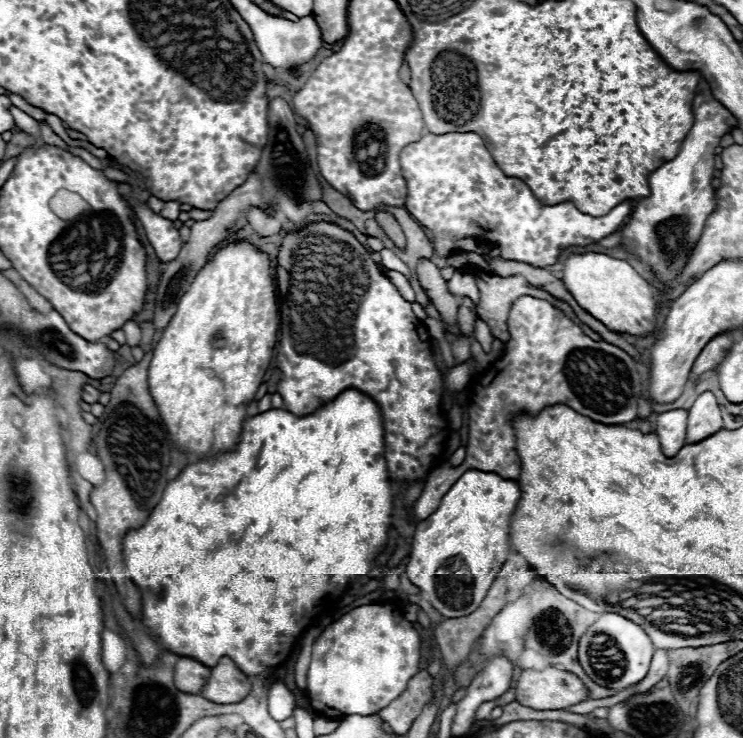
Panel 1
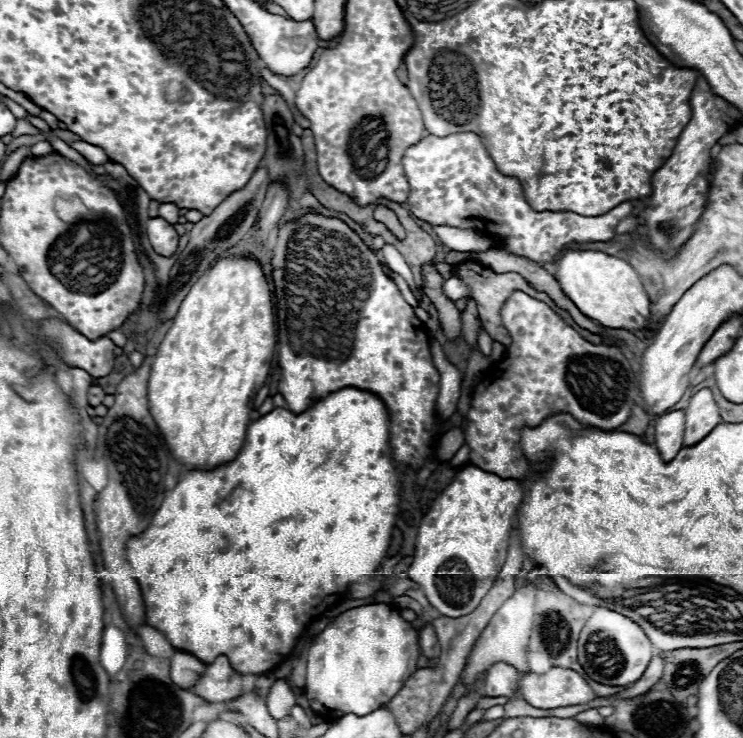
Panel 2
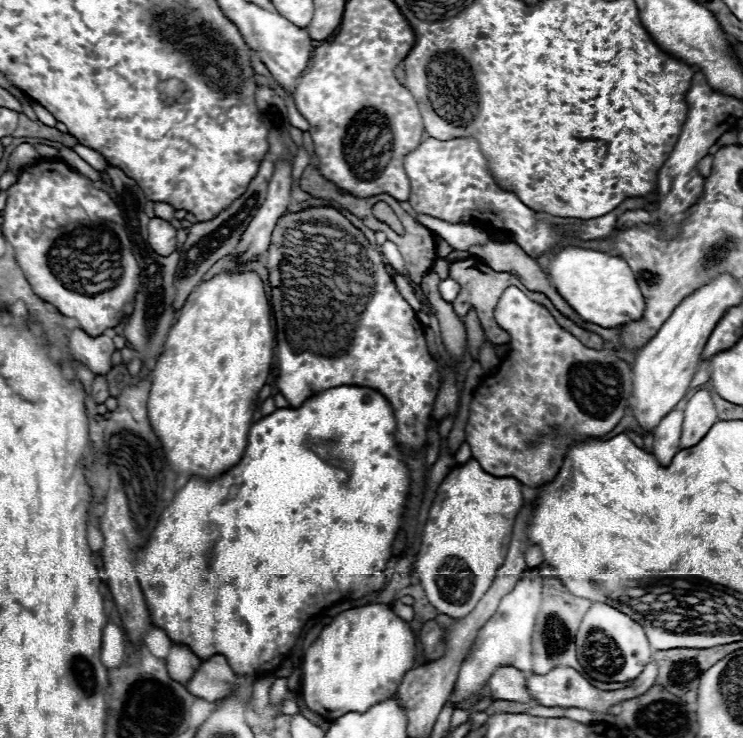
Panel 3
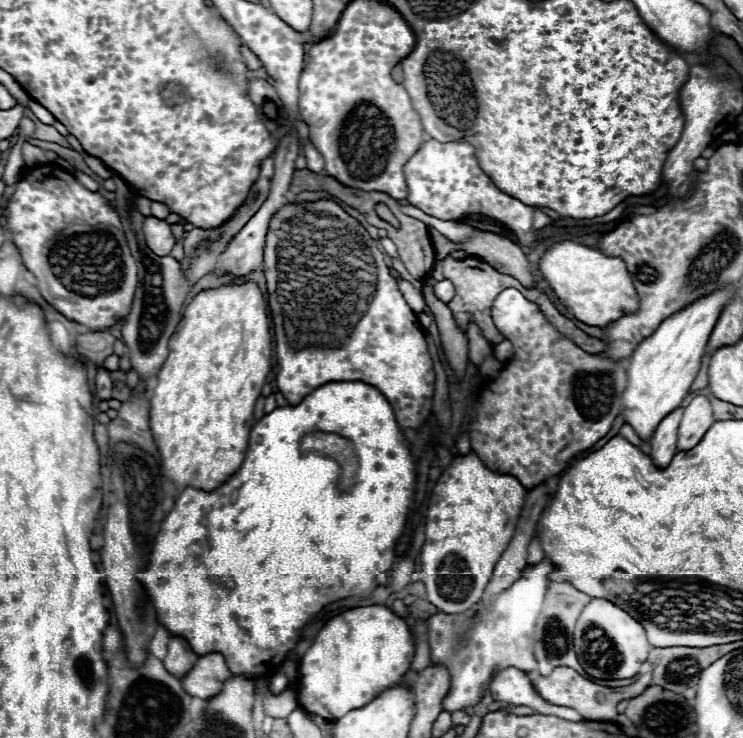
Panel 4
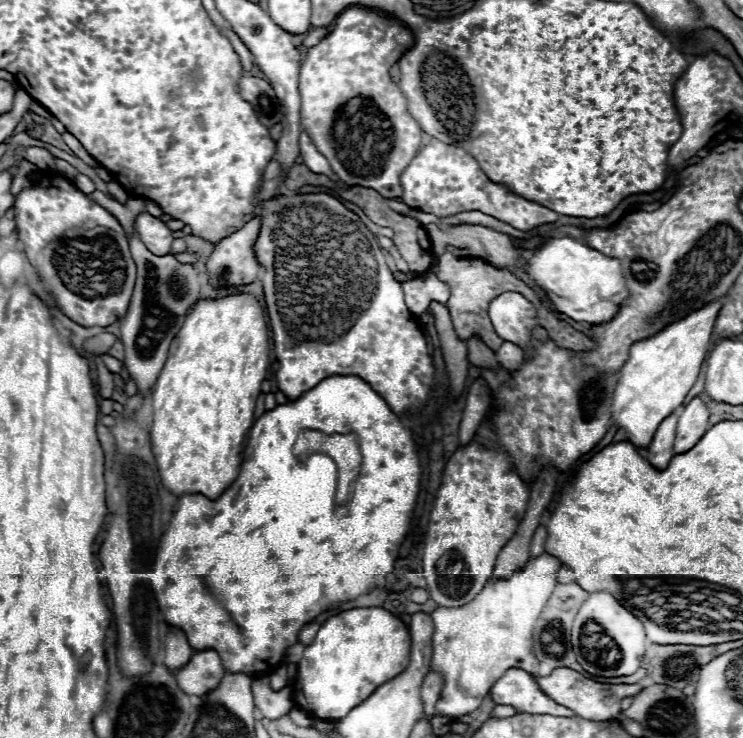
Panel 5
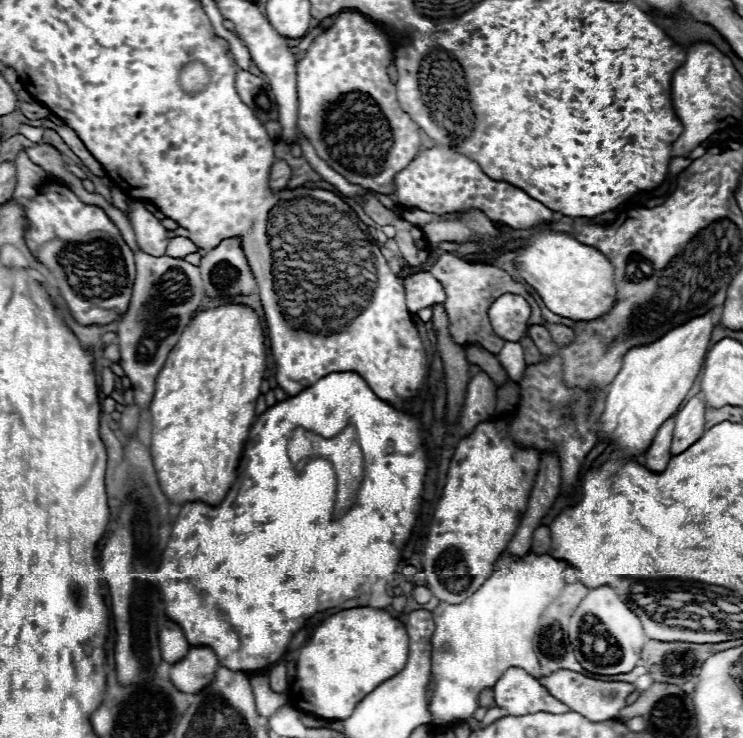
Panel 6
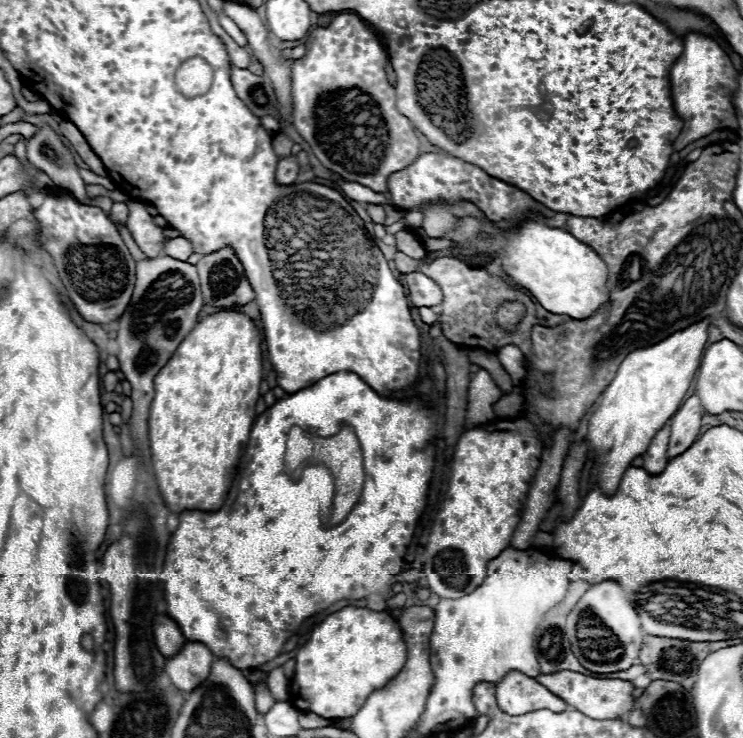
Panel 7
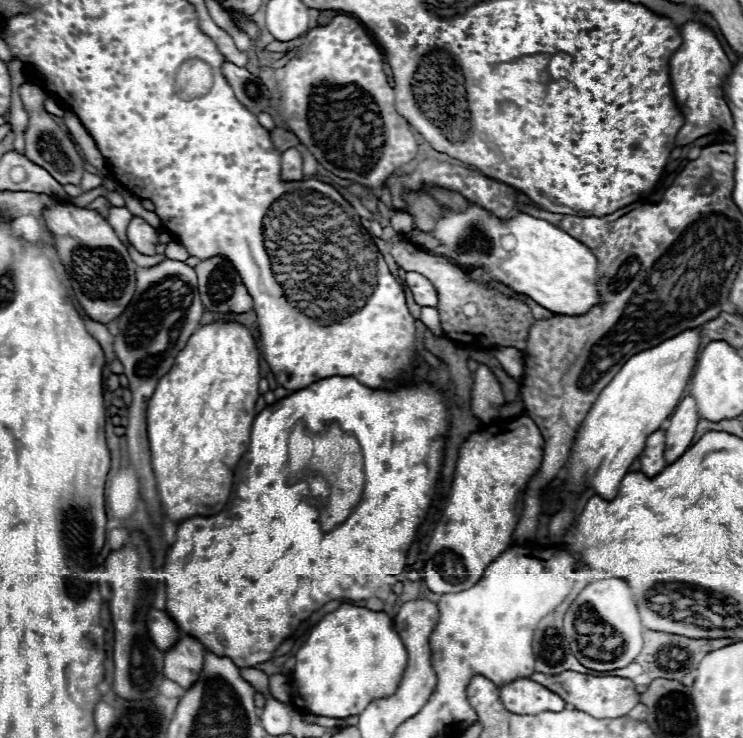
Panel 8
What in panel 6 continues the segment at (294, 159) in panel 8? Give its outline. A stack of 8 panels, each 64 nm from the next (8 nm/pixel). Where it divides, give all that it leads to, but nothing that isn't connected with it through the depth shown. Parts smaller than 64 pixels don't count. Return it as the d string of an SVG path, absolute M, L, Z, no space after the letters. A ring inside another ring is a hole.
M278 160L270 170L270 188L274 192L282 190L282 188L288 186L290 178L292 178L292 168L284 160Z

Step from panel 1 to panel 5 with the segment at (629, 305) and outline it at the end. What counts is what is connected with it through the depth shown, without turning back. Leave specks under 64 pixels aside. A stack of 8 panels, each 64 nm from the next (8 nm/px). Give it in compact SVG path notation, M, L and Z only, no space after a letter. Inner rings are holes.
M568 236L546 240L526 262L524 270L550 298L552 308L576 322L608 322L618 312L618 306L628 298L628 290L620 272L620 262Z

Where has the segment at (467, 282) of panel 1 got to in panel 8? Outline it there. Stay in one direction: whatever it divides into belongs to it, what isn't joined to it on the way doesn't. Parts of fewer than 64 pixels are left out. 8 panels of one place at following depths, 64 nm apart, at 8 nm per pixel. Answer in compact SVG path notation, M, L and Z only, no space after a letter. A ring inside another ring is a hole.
M408 272L404 282L412 290L412 296L414 296L416 304L420 304L420 306L436 306L438 304L438 292L436 292L436 288L422 274Z

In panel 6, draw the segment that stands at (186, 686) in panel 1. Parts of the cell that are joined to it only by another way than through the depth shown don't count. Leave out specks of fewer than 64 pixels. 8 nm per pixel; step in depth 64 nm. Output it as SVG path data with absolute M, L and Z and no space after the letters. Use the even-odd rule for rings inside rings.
M168 622L166 626L160 628L158 632L158 642L162 646L162 658L168 664L174 664L178 660L182 660L186 656L186 650L190 648L184 632L180 630L180 626Z

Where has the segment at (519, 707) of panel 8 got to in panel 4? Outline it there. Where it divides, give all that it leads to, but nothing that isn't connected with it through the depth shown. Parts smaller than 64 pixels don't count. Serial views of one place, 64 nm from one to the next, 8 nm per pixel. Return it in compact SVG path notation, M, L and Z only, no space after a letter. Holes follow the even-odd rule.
M506 668L502 670L490 684L490 694L496 702L506 702L514 706L528 706L540 714L552 714L564 720L584 720L576 710L566 708L566 706L554 706L546 702L532 686L530 678L526 672L518 668Z

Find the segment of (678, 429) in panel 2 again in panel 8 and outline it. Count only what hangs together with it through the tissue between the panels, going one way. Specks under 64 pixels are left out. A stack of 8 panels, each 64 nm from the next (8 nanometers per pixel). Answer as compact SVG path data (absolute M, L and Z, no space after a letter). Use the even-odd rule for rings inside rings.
M656 430L646 440L646 448L640 454L640 470L646 476L656 476L668 466L664 460L664 438L666 438L666 432Z

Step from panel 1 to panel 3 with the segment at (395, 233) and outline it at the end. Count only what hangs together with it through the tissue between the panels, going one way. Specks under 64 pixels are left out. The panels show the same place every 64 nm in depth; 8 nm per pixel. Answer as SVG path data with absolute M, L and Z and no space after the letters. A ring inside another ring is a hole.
M378 202L378 204L374 204L372 214L374 214L378 220L386 222L394 232L398 232L398 234L402 234L402 232L404 232L404 228L402 228L400 220L396 218L396 214L392 212L392 208L390 208L386 202Z

